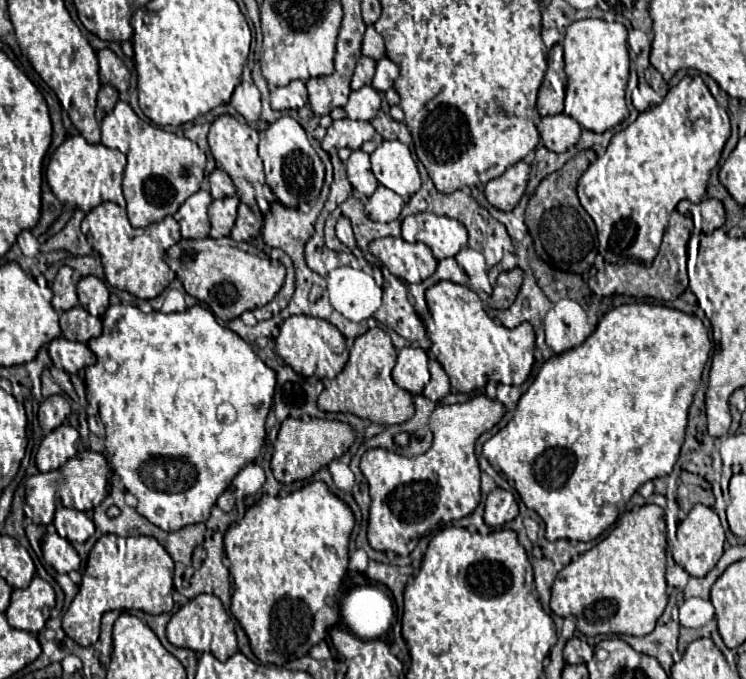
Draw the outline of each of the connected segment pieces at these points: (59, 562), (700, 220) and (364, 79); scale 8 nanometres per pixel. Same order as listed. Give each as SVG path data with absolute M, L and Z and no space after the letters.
M50 528L50 532L46 534L42 552L44 552L44 560L50 566L54 566L56 572L60 572L60 574L80 570L80 566L82 566L82 560L78 556L78 552L74 550L74 546L66 538L60 538L54 528Z
M705 198L700 203L692 204L689 212L694 224L693 233L711 234L726 221L723 204L713 198Z
M362 56L356 62L356 70L354 70L354 76L352 76L352 90L360 90L362 86L372 84L374 68L376 68L376 60L372 60L368 56Z

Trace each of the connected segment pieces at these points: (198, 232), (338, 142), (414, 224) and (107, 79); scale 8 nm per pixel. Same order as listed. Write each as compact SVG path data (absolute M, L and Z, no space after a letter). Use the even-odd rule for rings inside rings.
M198 190L192 194L174 214L176 222L182 228L182 238L206 238L210 232L208 206L212 196L208 190Z
M348 118L334 120L332 126L326 130L326 136L322 140L322 148L330 152L332 148L350 148L356 150L362 146L362 142L372 140L376 130L372 128L370 122L352 122Z
M420 212L402 220L402 238L406 242L424 242L430 246L436 260L444 260L458 254L466 244L468 234L458 220Z
M108 48L98 50L98 62L100 62L100 82L114 86L122 96L126 96L130 72L124 66L124 62Z

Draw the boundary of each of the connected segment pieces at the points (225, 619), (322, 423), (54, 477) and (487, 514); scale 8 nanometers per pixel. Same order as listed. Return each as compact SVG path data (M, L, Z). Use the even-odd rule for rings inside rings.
M200 594L192 598L188 604L184 604L168 622L166 626L168 642L178 648L188 648L194 652L210 652L220 662L226 662L238 648L236 648L236 634L234 634L234 622L226 614L222 602L214 594Z
M286 418L280 426L278 440L274 444L274 454L272 454L274 478L282 484L292 484L310 478L320 468L340 458L350 448L352 442L354 442L354 430L344 422L322 420L322 418L312 418L312 420Z
M52 470L46 474L36 474L26 480L26 502L32 508L34 524L50 524L56 508L56 488L60 472Z
M496 488L486 498L486 510L484 510L484 522L488 526L502 526L518 516L518 504L512 492Z

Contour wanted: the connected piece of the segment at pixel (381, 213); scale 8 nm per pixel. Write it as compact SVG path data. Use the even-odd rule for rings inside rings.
M378 186L366 202L366 214L374 222L392 222L400 216L402 206L404 200L398 194L392 194L392 190Z

